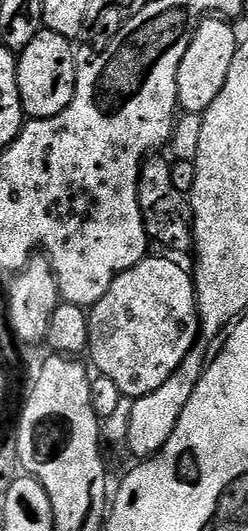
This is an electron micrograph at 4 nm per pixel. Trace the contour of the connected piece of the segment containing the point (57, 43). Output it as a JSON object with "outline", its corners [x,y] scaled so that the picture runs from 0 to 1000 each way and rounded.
{"outline":[[[169,58],[105,90],[77,94],[73,171],[117,222],[234,217],[298,186],[315,102],[290,94],[290,85],[278,72]]]}

